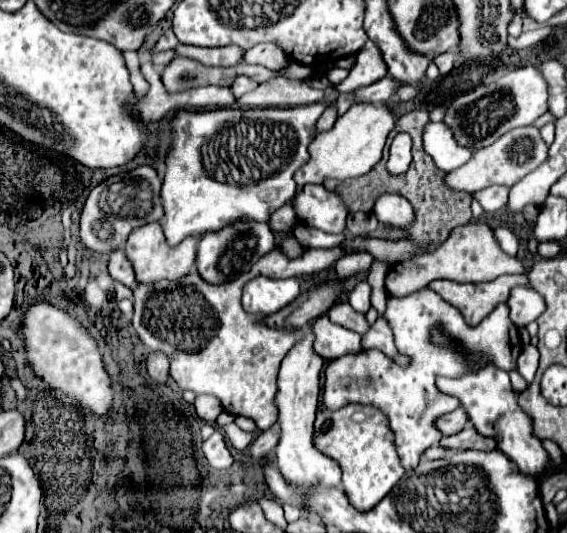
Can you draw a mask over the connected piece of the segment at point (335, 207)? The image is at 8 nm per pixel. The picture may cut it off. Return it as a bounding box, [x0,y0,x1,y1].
[294,185,348,233]

